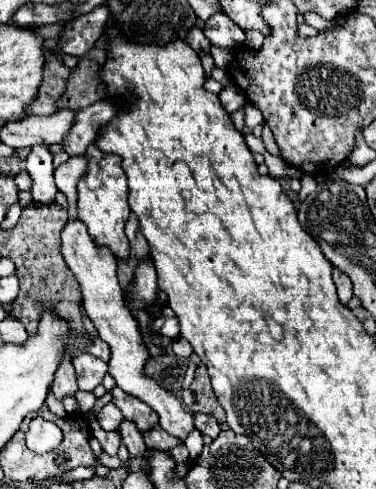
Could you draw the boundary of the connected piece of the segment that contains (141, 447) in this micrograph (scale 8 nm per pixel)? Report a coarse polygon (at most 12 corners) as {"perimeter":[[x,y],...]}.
{"perimeter":[[123,421],[119,435],[129,457],[143,457],[147,451],[143,435],[129,421]]}

